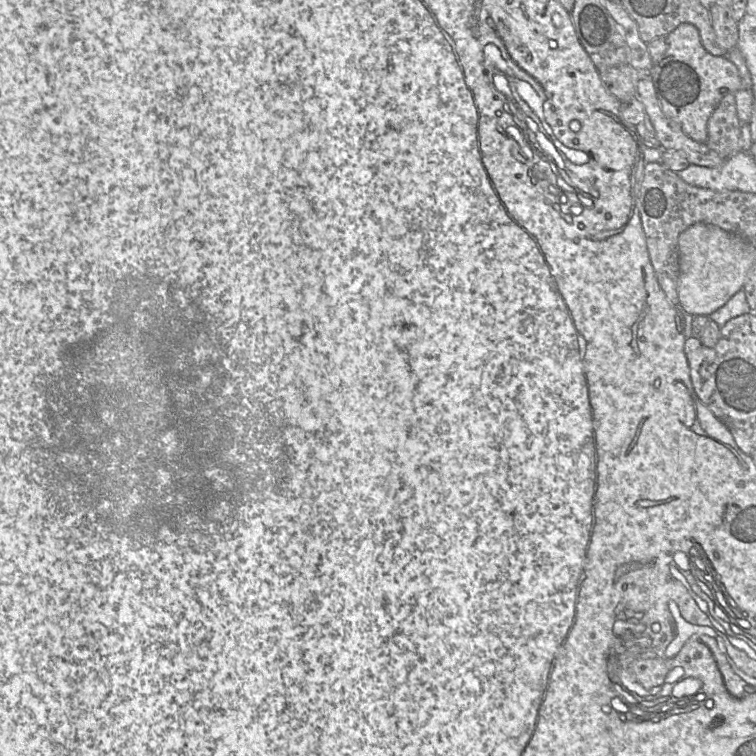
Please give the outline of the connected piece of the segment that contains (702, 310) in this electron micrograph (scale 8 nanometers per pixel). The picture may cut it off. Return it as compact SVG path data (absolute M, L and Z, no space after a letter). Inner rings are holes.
M699 222L678 239L679 283L677 304L688 315L709 316L743 289L755 250L750 243L720 227Z

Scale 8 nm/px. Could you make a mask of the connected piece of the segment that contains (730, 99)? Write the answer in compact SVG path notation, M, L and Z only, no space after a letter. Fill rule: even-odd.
M728 93L709 117L705 144L728 160L743 151L742 126L734 94Z

